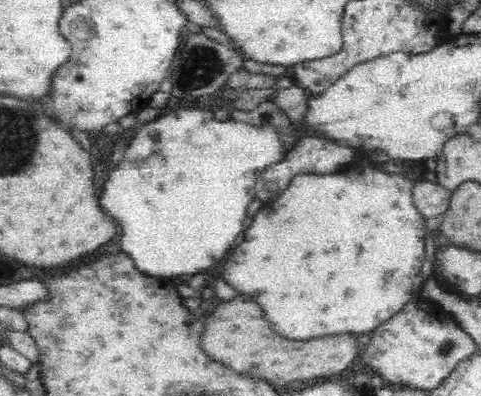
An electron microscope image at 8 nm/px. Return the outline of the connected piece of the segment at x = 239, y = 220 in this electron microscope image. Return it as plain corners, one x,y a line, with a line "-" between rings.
179,109
179,111
173,111
169,115
158,117
157,121
153,120
151,123
141,125
141,129
136,131
134,138
125,148
123,158
118,167
107,175
107,181
103,185
103,193
99,197
99,205
103,207
103,211
111,217
113,223
117,223
121,227
121,247
135,261
137,269
147,273
147,275
151,275
151,277
170,278
173,280
178,279
182,275
201,273
201,271
213,267
217,261
221,261
223,255
227,253
227,249
233,247
233,243
237,241
239,233
243,233
243,219
247,215
249,203
255,197
255,183
257,183
257,179
263,174
263,170
266,167
279,163
288,153
287,148
285,148
285,142
281,140
282,138
277,129
269,125
251,125
244,121
237,121
230,116
217,117
215,119
213,113
203,111
203,109

